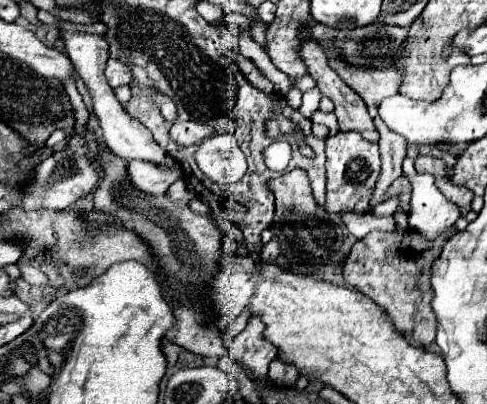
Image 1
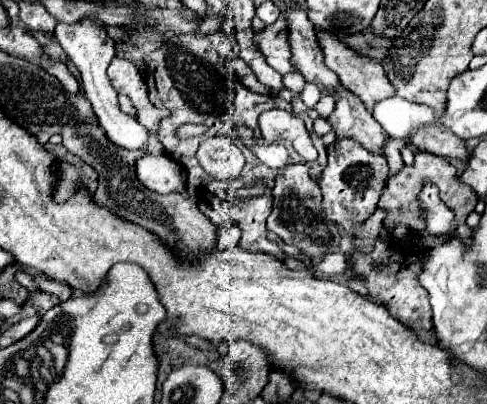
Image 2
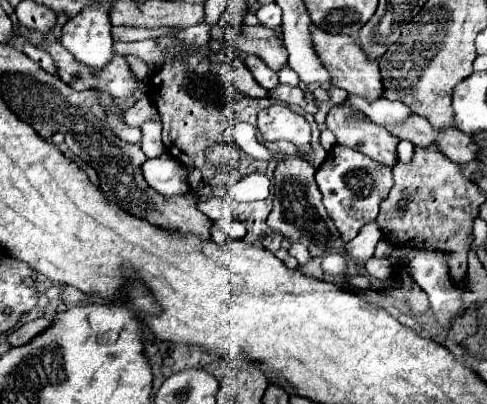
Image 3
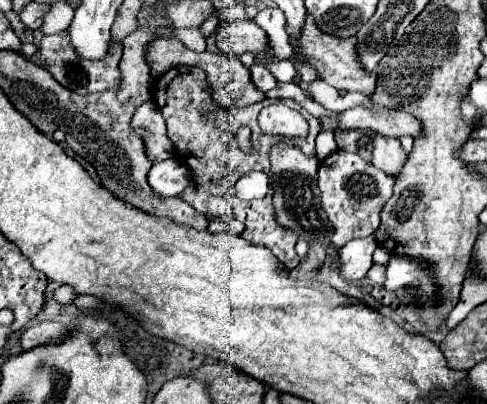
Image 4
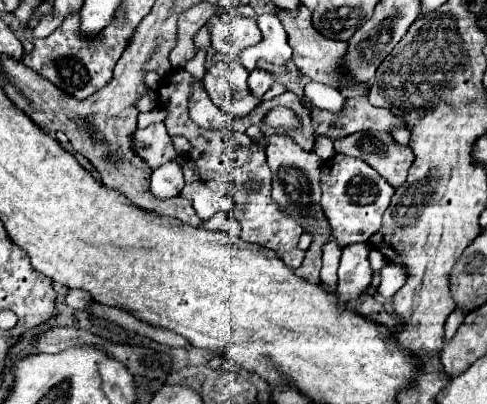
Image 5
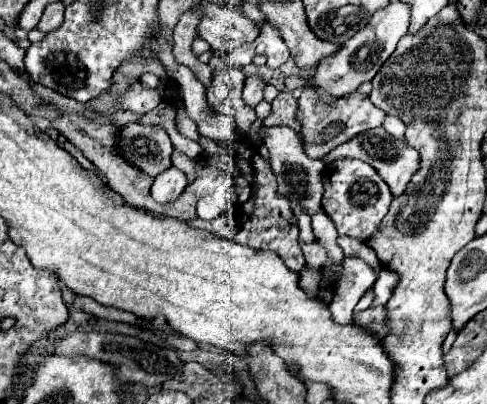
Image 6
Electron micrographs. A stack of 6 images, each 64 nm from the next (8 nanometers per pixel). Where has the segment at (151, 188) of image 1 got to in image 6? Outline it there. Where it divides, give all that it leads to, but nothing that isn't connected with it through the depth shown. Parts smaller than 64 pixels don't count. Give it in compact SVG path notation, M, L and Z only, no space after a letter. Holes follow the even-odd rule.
M168 168L168 172L162 172L156 176L152 184L152 198L158 202L174 202L180 198L180 194L186 190L188 178L178 168Z

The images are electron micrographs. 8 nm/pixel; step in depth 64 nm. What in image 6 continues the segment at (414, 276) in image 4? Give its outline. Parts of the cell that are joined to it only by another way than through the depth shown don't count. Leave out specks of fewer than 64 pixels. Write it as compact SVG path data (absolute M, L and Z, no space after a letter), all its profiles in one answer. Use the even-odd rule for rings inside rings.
M382 268L380 276L374 282L374 294L376 294L376 298L374 298L372 306L384 306L388 302L388 296L392 294L390 292L392 284L396 284L396 276L392 276L392 272L384 272L384 268Z

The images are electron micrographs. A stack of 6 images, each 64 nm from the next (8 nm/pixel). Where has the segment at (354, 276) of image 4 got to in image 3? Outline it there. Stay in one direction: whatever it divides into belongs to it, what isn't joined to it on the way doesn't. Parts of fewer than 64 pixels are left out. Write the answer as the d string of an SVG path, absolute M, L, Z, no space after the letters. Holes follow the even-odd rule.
M372 222L372 224L368 224L368 228L364 228L364 232L360 232L354 240L350 240L346 244L346 254L350 258L354 258L354 264L358 268L364 268L364 264L372 258L374 248L380 238L382 238L382 232L380 232L378 224Z

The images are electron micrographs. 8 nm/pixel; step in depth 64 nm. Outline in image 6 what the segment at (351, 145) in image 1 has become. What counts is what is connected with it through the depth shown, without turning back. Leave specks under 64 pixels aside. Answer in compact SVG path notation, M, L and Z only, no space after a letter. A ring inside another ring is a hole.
M342 158L324 168L324 196L322 208L334 220L338 234L356 236L366 240L380 226L382 218L388 212L392 202L392 194L388 184L380 178L380 174L366 162L354 158Z

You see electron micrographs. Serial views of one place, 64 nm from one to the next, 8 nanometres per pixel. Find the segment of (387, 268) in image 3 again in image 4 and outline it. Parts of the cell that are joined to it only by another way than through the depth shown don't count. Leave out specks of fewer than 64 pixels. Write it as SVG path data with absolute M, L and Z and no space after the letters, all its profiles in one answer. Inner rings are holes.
M373 264L368 271L367 278L371 283L384 283L386 279L386 265Z

